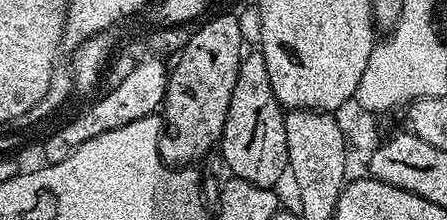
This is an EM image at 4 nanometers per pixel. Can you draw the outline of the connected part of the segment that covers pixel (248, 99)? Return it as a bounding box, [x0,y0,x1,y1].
[221,50,288,189]

